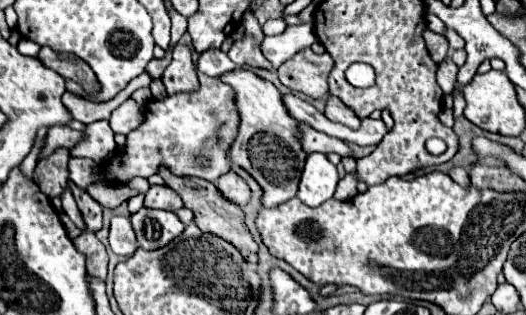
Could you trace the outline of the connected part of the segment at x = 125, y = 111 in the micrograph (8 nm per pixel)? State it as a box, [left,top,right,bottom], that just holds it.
[110,99,142,133]

